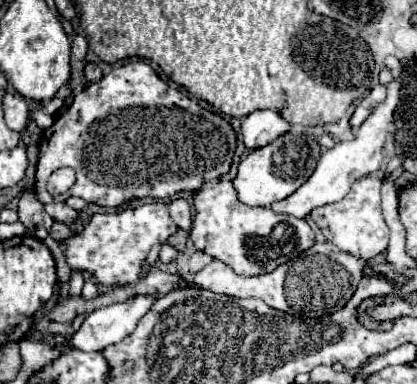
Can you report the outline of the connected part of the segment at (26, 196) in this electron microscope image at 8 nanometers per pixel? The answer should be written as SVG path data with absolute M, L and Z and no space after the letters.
M25 190L23 192L23 196L21 196L21 200L19 200L19 220L25 224L25 228L27 228L27 234L31 234L31 230L33 230L33 226L35 224L43 224L47 230L51 228L51 224L53 224L53 220L51 220L51 216L45 212L45 208L43 208L43 204L35 198L35 194L31 194L29 190Z

